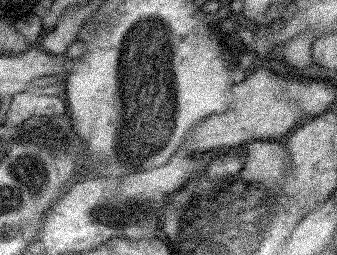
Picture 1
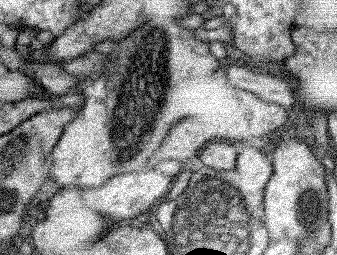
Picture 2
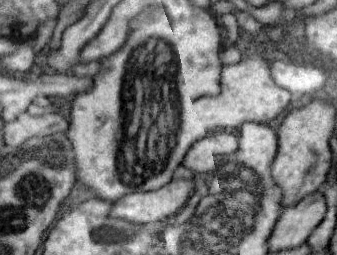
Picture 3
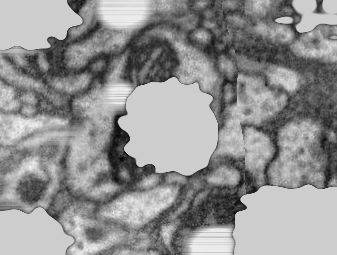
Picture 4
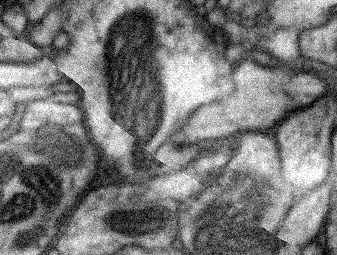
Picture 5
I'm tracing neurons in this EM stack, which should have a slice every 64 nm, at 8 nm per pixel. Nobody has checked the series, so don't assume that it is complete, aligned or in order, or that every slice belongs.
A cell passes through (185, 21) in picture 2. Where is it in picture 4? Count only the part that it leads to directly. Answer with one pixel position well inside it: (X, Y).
(201, 37)

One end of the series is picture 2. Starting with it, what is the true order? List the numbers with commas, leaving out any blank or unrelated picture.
2, 4, 3, 1, 5

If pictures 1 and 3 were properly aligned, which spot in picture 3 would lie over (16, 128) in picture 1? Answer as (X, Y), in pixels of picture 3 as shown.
(20, 147)

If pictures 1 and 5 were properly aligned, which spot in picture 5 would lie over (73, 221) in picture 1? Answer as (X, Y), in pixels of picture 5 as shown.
(87, 229)

